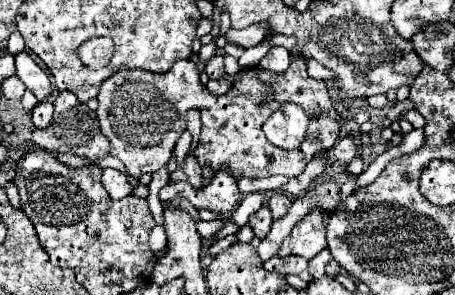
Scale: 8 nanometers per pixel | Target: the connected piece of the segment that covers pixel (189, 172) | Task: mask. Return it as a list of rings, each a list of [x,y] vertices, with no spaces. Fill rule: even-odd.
[[[193,154],[187,156],[183,168],[177,168],[177,170],[171,174],[171,180],[185,180],[185,182],[189,182],[195,190],[203,188],[203,174],[201,174],[201,168],[199,168],[197,160],[193,158]]]

